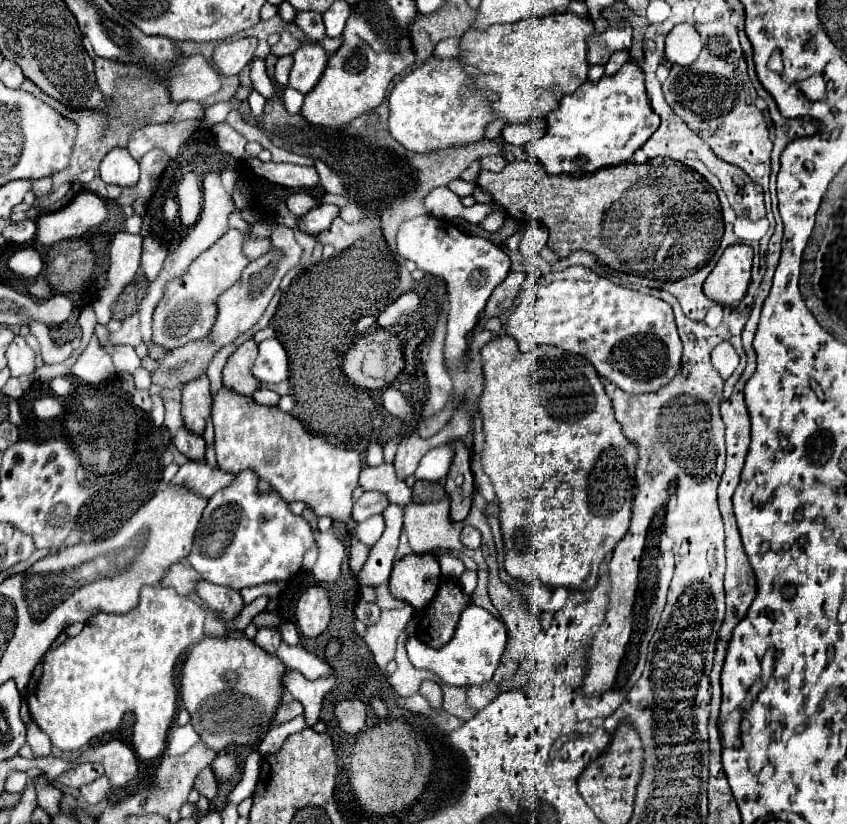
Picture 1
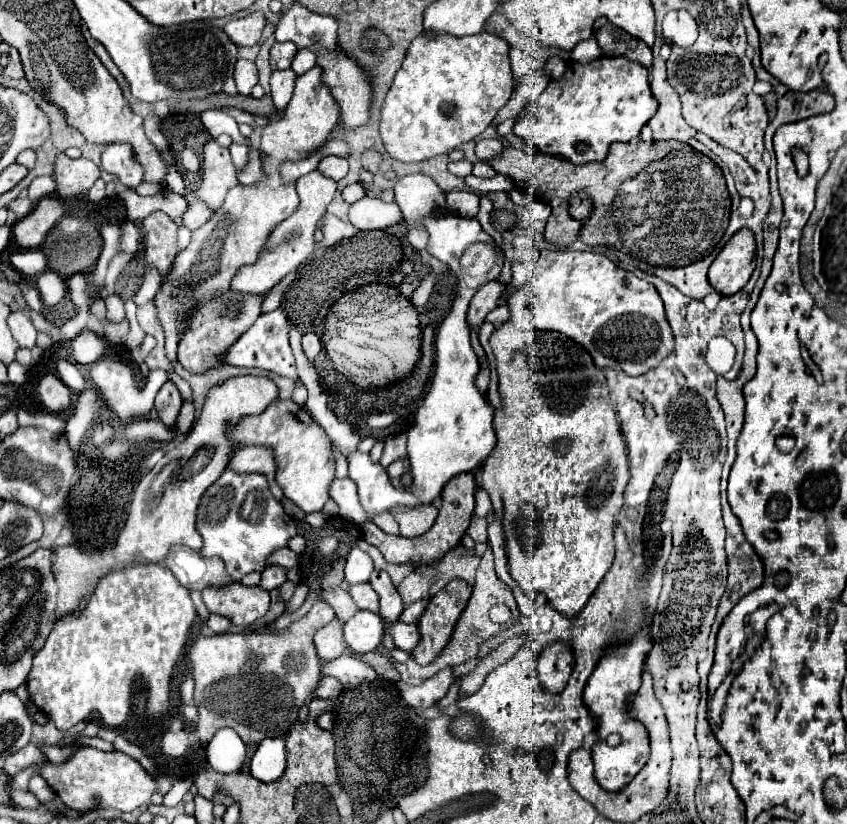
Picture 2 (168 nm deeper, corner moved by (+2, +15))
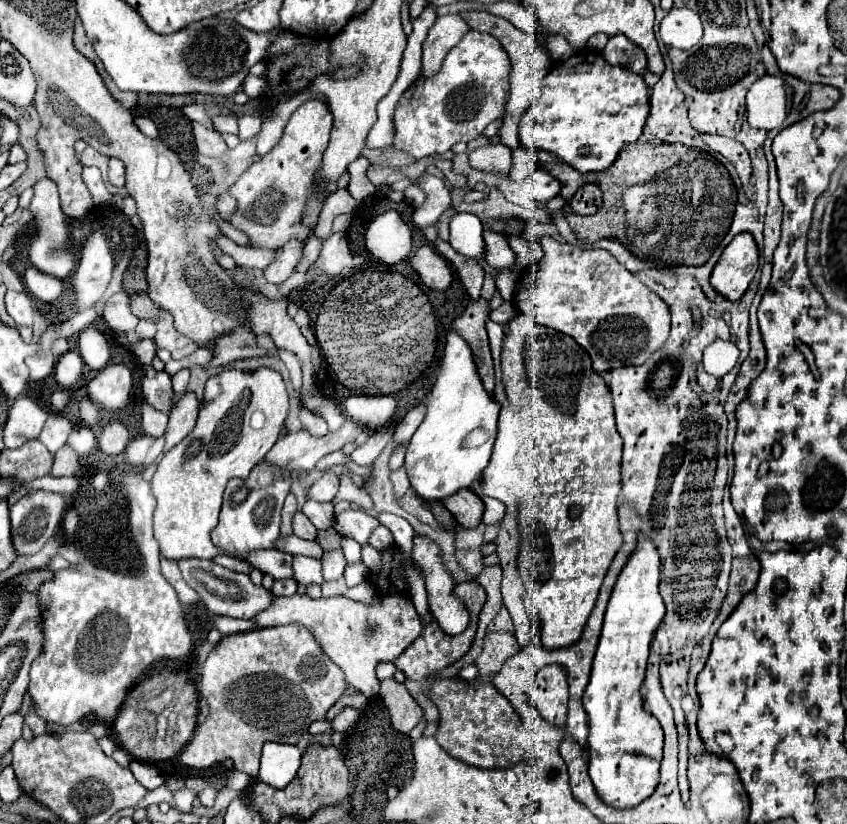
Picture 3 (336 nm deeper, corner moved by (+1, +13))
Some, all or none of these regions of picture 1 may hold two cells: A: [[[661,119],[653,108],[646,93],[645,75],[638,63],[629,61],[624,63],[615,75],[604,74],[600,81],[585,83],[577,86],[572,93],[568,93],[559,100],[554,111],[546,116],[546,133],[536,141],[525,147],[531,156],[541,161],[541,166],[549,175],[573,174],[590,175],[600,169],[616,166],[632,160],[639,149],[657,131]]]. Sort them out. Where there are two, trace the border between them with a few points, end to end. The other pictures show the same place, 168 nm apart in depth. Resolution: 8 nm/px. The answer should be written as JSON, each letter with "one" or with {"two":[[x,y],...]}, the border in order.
{"A":"one"}

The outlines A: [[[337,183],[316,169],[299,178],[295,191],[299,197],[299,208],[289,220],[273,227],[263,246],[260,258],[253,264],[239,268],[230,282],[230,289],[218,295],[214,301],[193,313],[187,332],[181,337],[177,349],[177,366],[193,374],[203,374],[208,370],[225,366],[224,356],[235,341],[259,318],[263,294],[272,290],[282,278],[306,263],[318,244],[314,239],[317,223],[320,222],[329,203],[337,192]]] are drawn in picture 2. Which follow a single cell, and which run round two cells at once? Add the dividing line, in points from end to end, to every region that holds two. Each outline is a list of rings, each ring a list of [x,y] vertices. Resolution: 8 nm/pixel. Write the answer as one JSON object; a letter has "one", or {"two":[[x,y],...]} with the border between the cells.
{"A":{"two":[[229,290],[238,294],[260,294],[262,296]]}}

